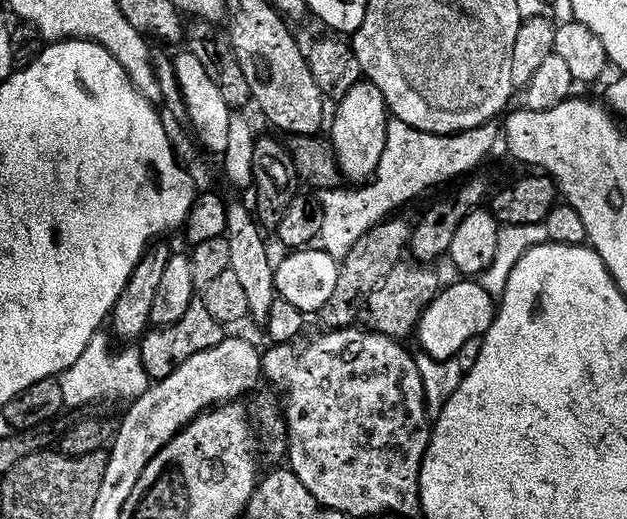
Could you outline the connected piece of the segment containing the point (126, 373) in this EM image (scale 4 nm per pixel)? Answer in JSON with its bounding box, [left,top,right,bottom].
[58,330,152,409]

